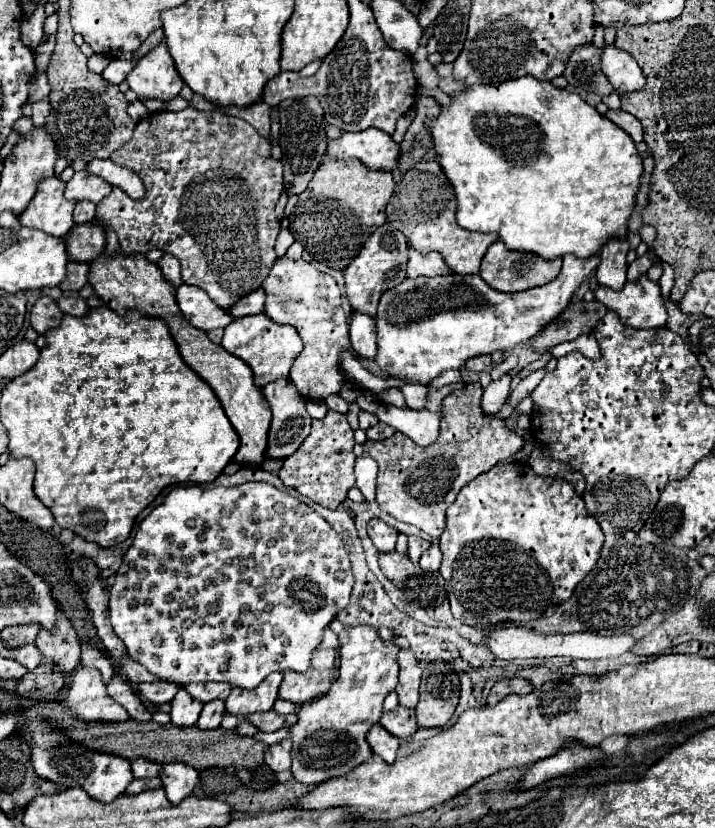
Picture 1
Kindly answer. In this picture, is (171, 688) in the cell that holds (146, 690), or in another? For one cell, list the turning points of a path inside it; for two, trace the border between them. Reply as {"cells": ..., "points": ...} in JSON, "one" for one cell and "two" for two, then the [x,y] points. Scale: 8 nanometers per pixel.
{"cells":"one","points":[[153,688]]}

